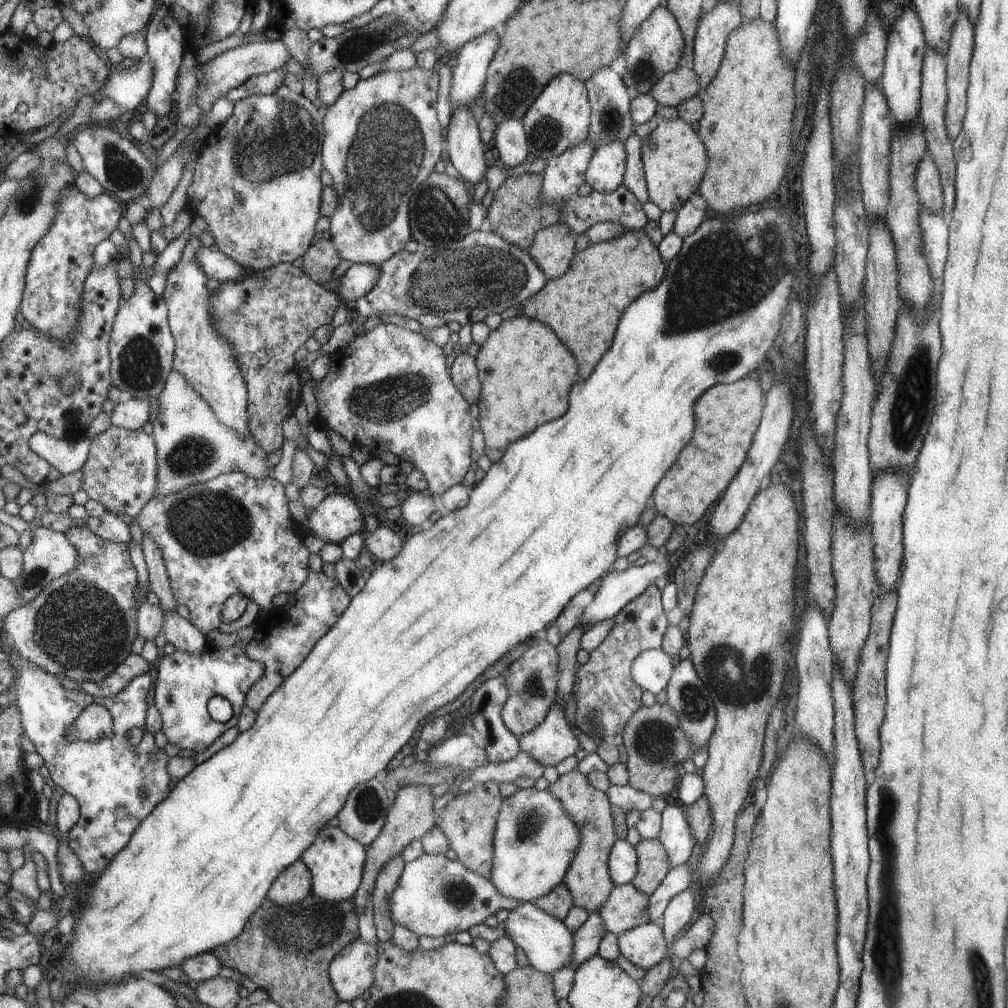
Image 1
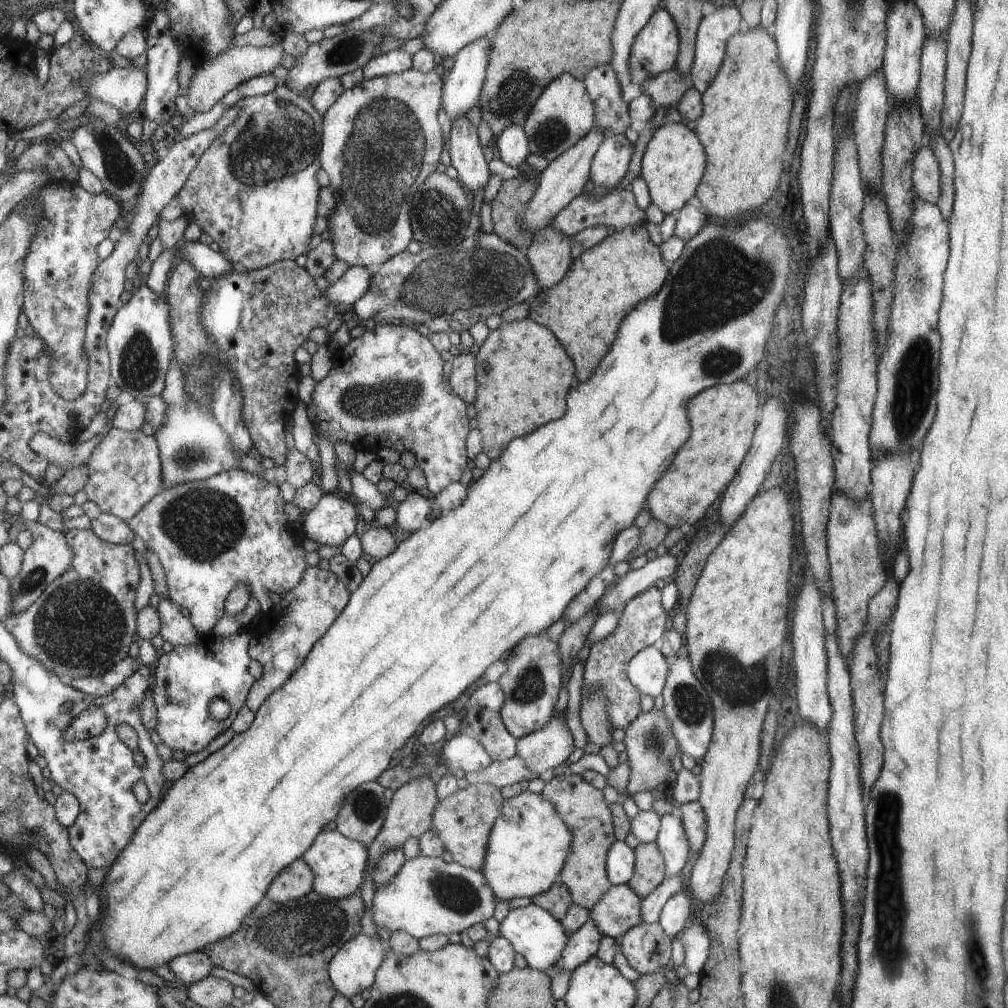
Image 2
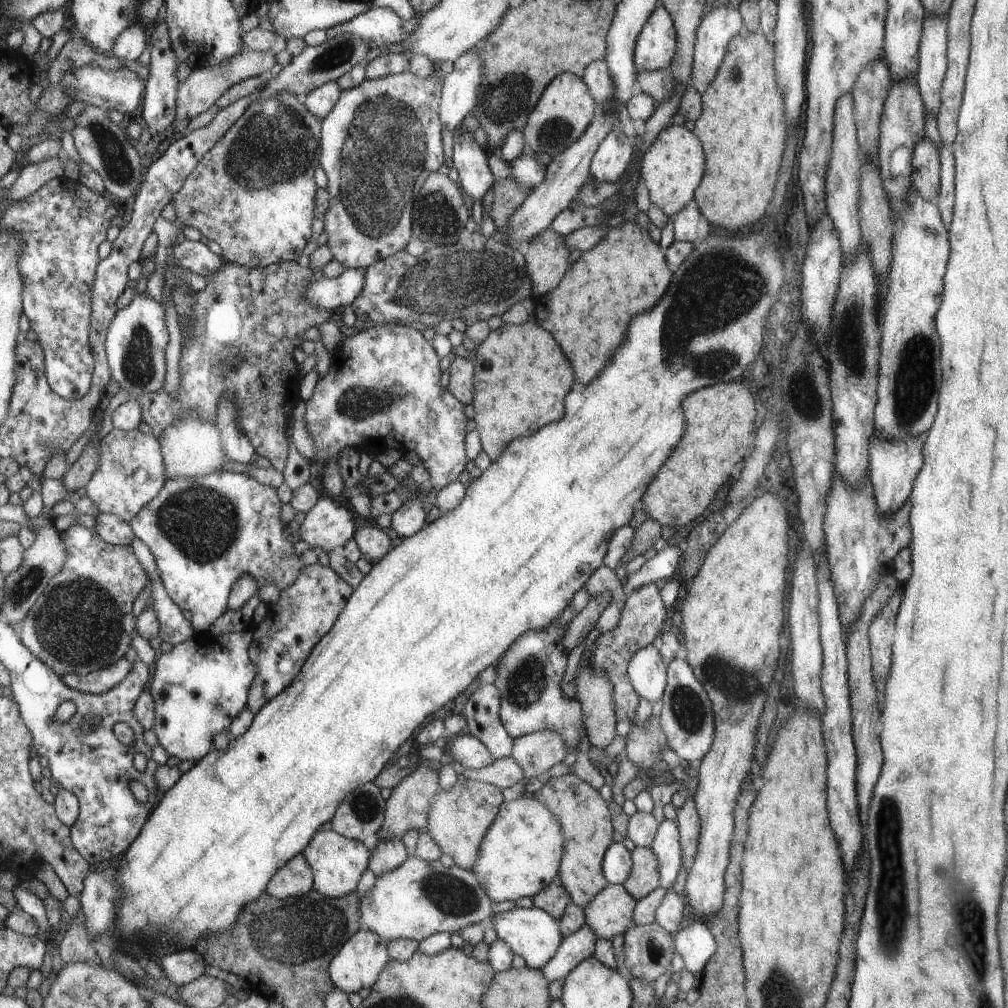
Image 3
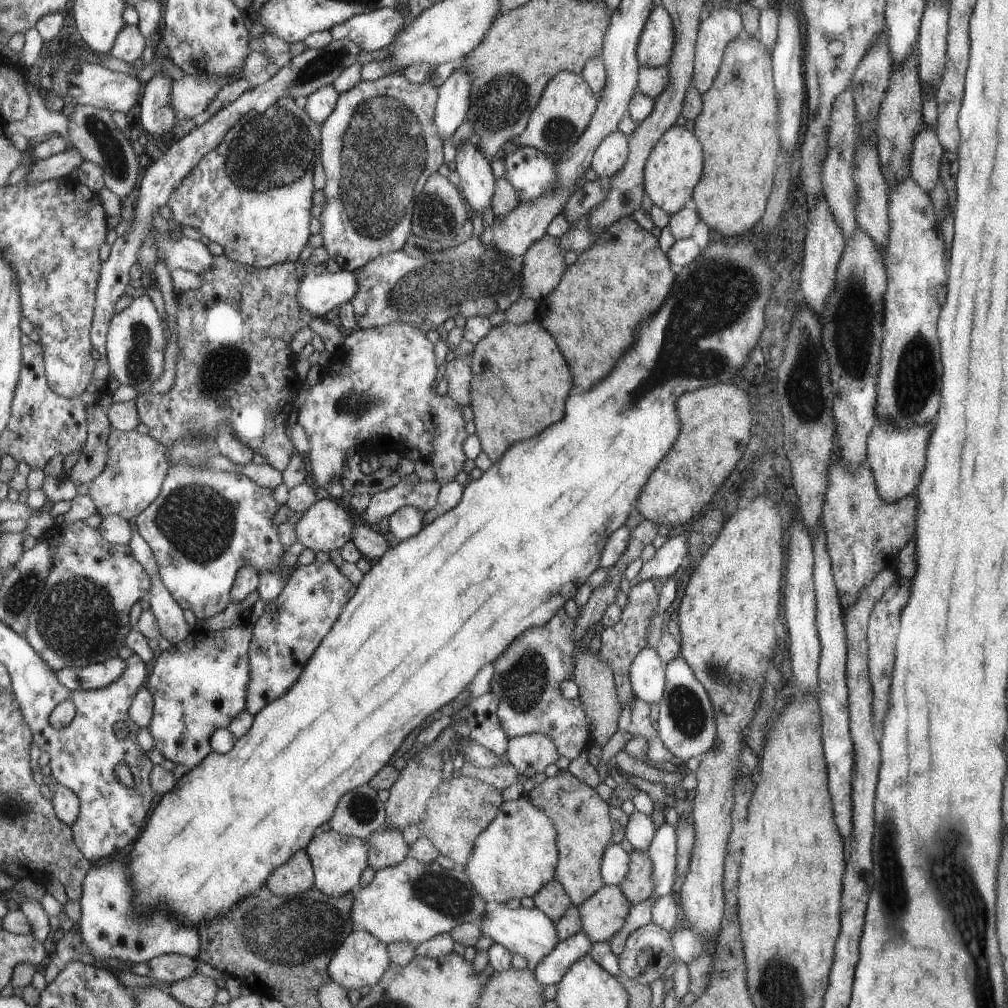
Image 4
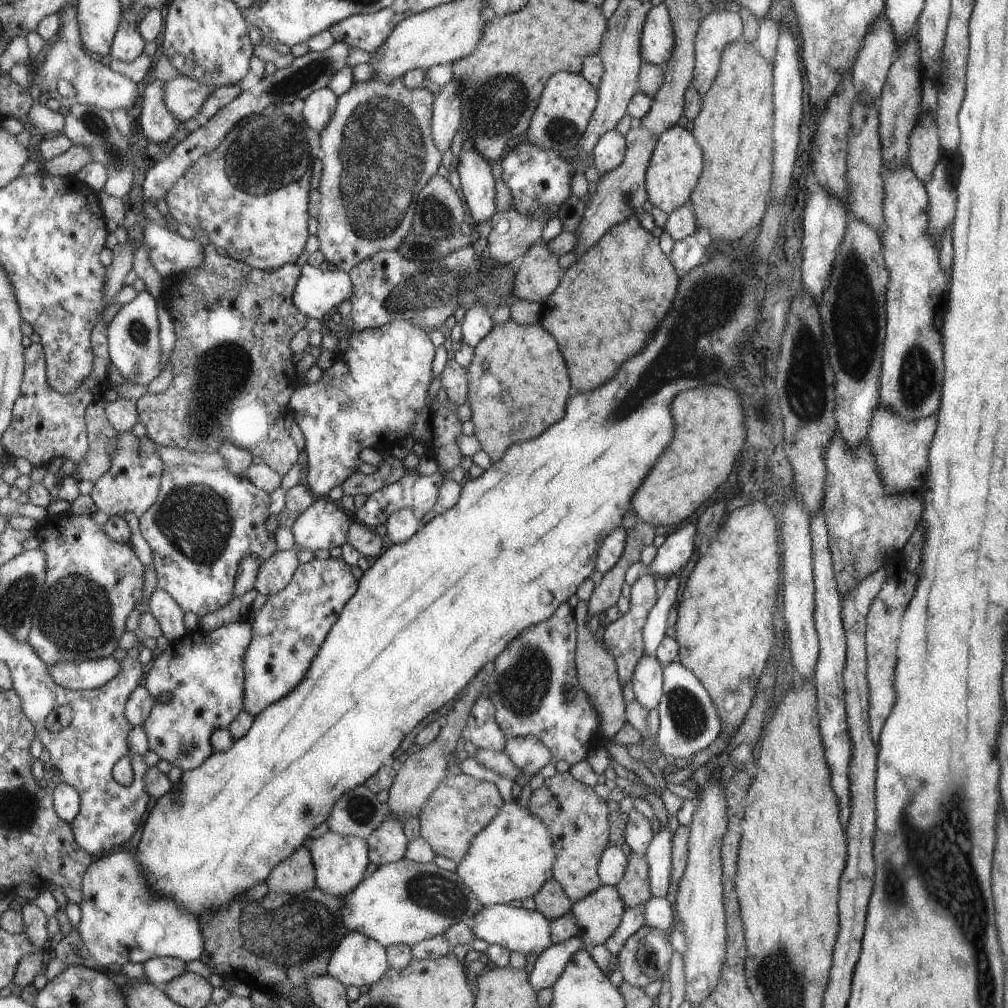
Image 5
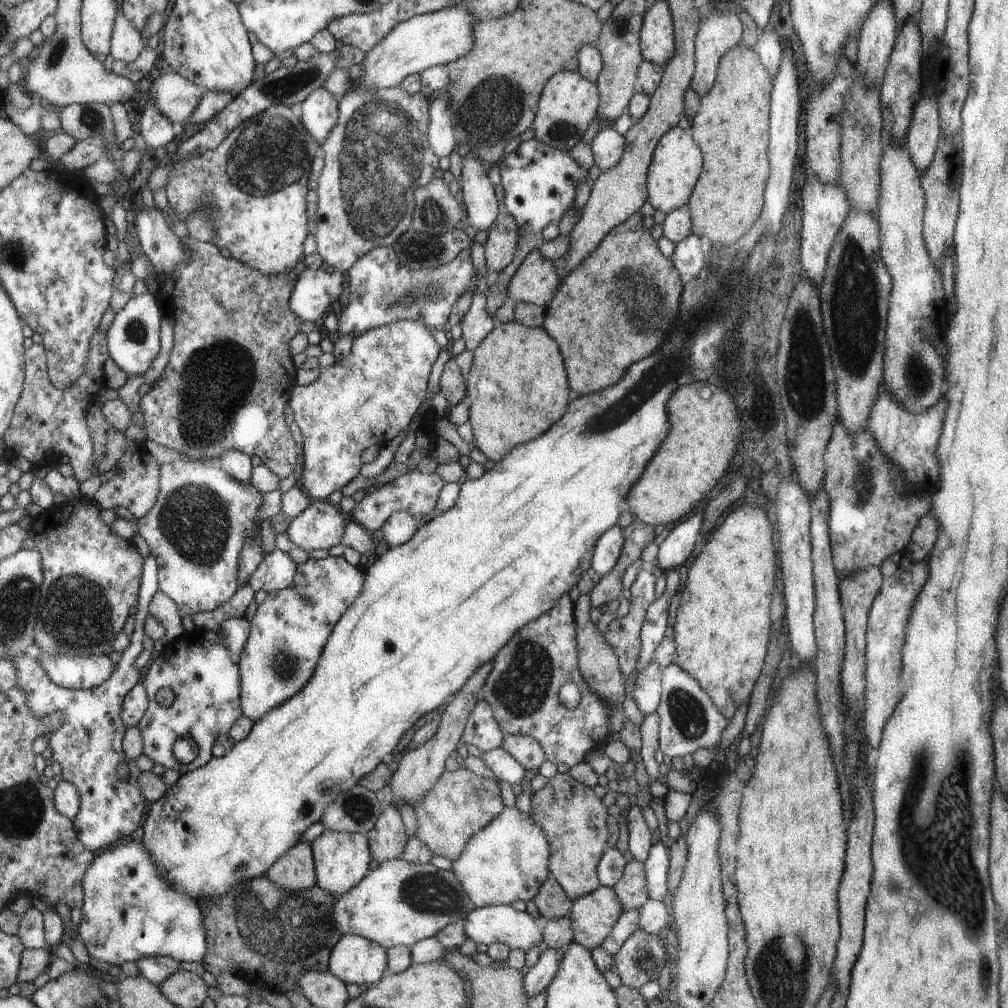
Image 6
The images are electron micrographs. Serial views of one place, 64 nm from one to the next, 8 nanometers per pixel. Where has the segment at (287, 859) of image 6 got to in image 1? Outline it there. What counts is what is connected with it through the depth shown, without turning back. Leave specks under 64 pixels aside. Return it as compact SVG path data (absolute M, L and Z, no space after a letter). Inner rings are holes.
M300 858L281 872L276 882L269 888L268 898L274 904L296 904L312 892L313 875Z

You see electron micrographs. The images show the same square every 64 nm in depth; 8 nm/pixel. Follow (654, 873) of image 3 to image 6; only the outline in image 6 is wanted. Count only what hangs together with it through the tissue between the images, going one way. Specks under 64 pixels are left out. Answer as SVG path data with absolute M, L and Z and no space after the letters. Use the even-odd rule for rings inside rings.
M633 858L627 862L622 878L613 888L621 900L623 912L639 909L649 899L645 861Z

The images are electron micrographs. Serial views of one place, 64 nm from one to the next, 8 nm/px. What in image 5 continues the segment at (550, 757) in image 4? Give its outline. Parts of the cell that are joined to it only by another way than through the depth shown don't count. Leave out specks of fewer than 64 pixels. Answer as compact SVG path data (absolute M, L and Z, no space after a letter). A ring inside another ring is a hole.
M531 735L505 740L503 752L512 758L524 775L531 777L554 761L554 754L537 737Z

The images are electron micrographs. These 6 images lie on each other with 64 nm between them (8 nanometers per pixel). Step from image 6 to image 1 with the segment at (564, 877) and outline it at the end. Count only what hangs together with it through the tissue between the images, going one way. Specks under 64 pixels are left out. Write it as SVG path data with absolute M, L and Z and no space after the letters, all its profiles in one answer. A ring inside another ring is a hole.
M577 769L561 774L556 782L549 784L547 790L569 810L570 816L577 822L583 834L581 846L568 874L565 875L564 882L572 890L576 906L586 909L589 913L600 911L616 888L609 870L609 855L612 854L617 834L614 832L615 822L612 822L610 802L606 794L601 789L594 788L589 777Z

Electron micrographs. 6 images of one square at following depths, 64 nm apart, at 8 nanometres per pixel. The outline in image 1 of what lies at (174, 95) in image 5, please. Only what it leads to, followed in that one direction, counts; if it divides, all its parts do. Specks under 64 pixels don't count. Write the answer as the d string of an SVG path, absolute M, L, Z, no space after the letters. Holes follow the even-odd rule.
M263 39L261 42L238 45L233 49L228 49L202 65L204 74L202 74L202 80L196 90L198 108L202 108L204 113L210 111L216 98L224 96L229 90L240 86L253 76L285 68L290 58L292 56L281 39L277 41Z

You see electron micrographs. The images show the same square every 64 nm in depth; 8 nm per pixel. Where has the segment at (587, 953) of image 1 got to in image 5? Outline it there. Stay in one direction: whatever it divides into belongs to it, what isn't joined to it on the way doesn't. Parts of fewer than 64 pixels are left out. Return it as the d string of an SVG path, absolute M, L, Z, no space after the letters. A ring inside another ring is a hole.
M574 936L568 941L553 944L538 955L528 972L532 988L536 992L542 991L544 987L551 988L564 971L572 954L582 948L584 948L583 941Z

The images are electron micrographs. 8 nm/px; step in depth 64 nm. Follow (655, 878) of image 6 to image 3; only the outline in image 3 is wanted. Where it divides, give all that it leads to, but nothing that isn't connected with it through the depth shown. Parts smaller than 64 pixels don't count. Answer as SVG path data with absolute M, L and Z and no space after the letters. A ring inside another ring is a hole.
M665 818L659 825L651 846L661 862L660 888L670 888L682 866L682 846L680 846L680 828L676 820Z

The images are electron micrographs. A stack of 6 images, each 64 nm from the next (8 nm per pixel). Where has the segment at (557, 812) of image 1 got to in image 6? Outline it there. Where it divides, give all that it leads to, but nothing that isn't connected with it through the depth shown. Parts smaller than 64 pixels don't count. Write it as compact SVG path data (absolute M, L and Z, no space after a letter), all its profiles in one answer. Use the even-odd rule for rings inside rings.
M518 808L505 810L477 832L460 858L453 862L452 871L461 881L475 907L512 904L516 900L526 903L533 900L546 879L550 877L549 860L552 852L546 832L529 813Z

